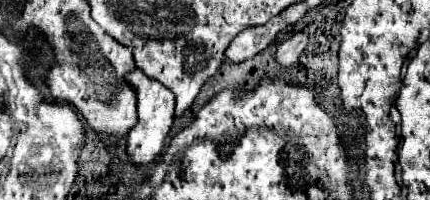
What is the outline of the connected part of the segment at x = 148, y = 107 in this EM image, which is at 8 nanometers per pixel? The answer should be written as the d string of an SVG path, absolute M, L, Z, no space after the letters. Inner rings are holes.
M135 68L133 72L129 72L125 76L125 82L135 88L137 94L137 124L129 130L127 138L129 138L129 158L133 164L141 166L141 164L151 164L165 148L165 138L169 134L169 128L173 124L173 116L175 116L175 94L165 88L163 84L147 78L139 68Z

